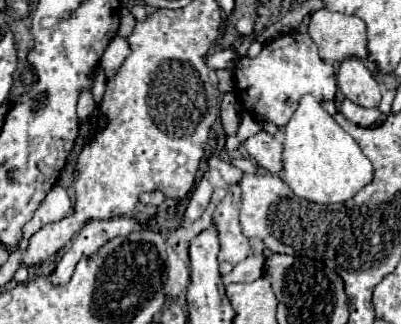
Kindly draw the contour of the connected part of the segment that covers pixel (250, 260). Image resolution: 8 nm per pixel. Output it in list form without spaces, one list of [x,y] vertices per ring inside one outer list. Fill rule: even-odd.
[[[249,255],[245,261],[241,261],[239,265],[233,267],[233,271],[229,275],[223,277],[223,283],[235,283],[235,281],[255,281],[259,277],[263,277],[263,269],[265,269],[265,257],[263,255]]]

